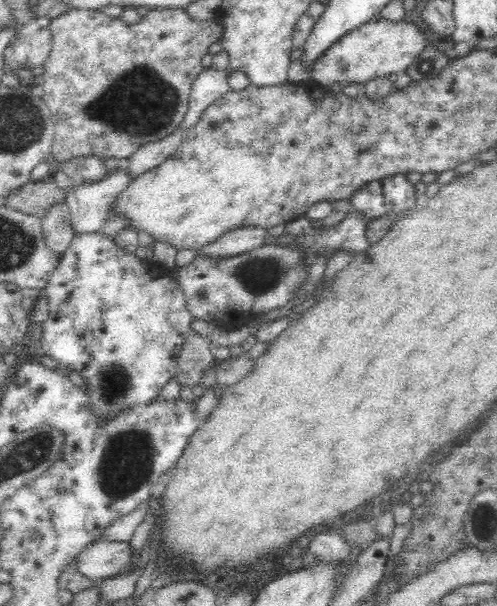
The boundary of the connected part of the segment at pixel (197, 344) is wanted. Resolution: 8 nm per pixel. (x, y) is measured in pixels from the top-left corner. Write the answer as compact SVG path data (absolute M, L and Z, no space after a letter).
M194 333L186 339L186 344L177 358L174 382L180 388L194 388L201 385L205 370L214 365L213 348L206 339Z

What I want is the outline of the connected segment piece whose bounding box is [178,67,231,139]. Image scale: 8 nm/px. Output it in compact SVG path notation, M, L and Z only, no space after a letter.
M213 67L204 69L194 81L189 98L189 111L185 122L178 128L182 139L194 129L203 116L203 112L215 100L226 94L231 88L228 85L229 75L225 70L216 70Z

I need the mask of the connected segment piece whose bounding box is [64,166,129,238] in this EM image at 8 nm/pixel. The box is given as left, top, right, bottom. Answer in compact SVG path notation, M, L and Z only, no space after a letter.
M122 166L100 181L76 182L64 198L71 210L70 230L74 238L102 231L120 193L128 185L129 180Z

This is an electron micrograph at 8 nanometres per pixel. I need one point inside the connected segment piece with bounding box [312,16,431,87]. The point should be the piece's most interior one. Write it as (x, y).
(380, 47)

